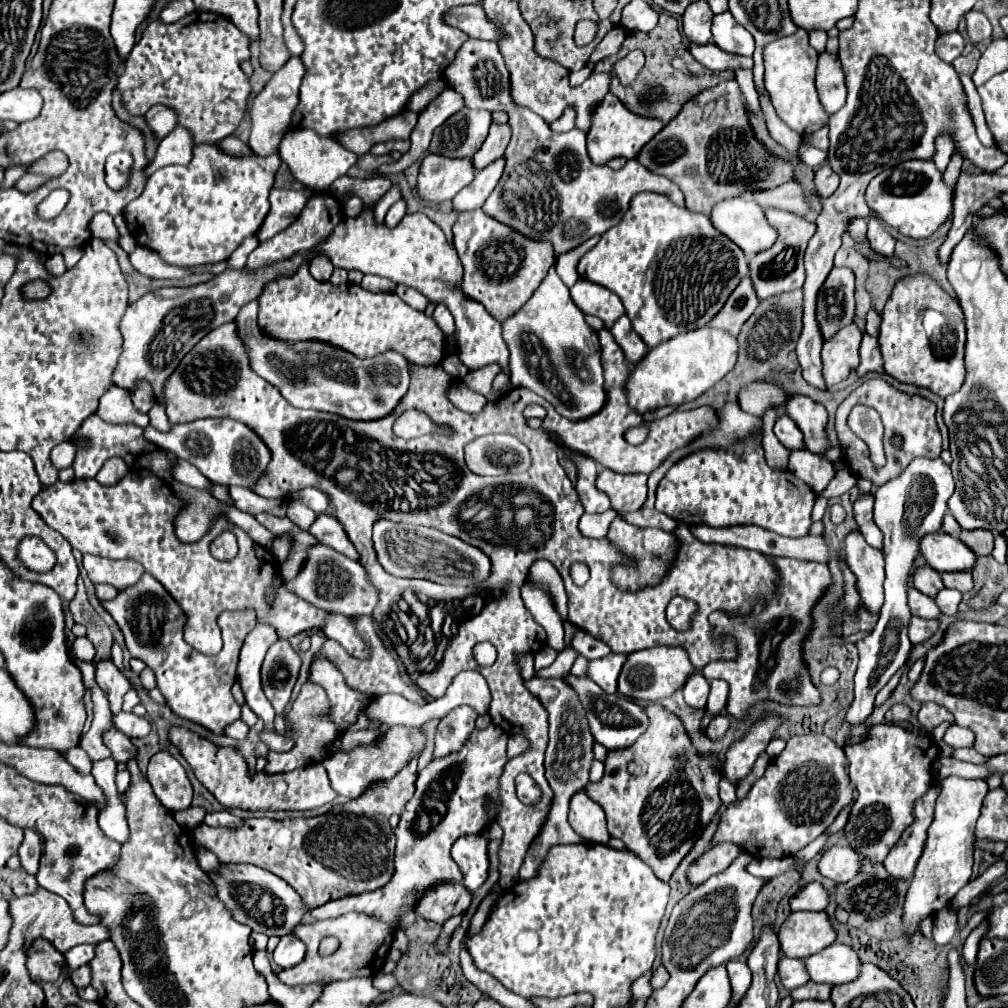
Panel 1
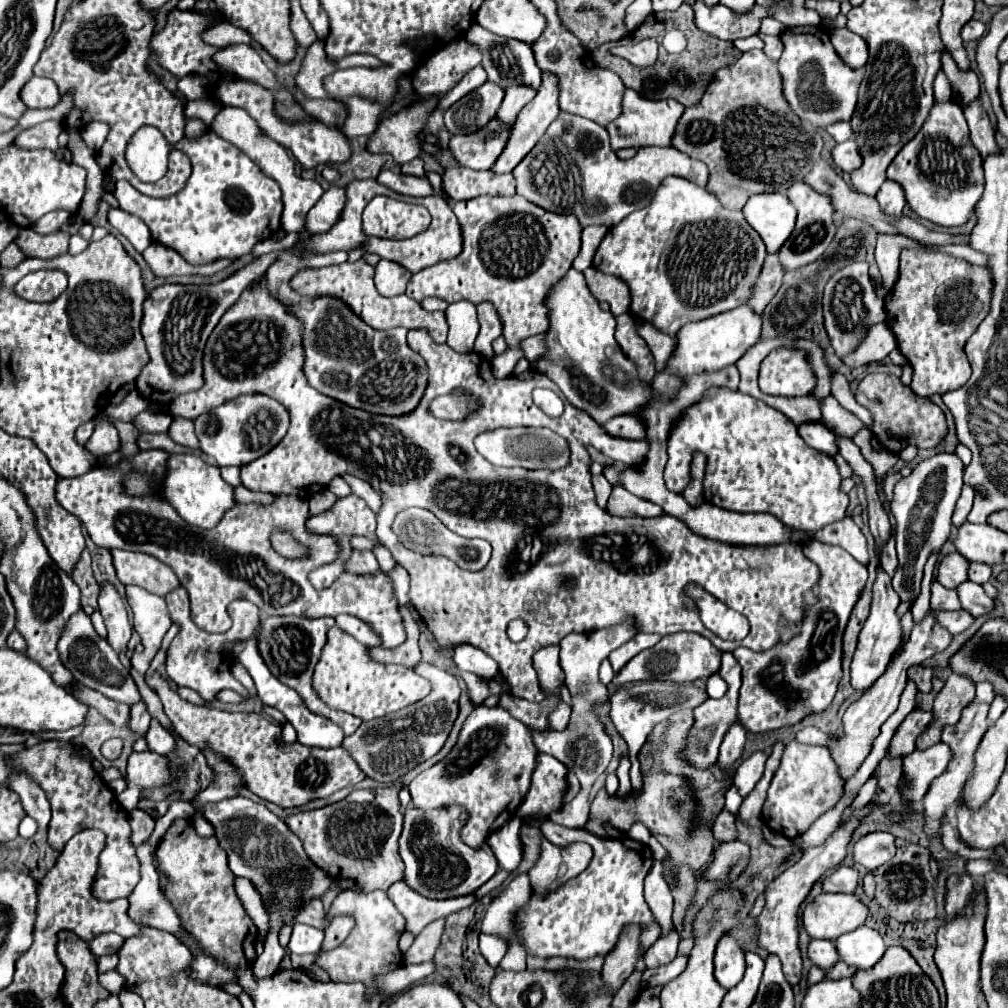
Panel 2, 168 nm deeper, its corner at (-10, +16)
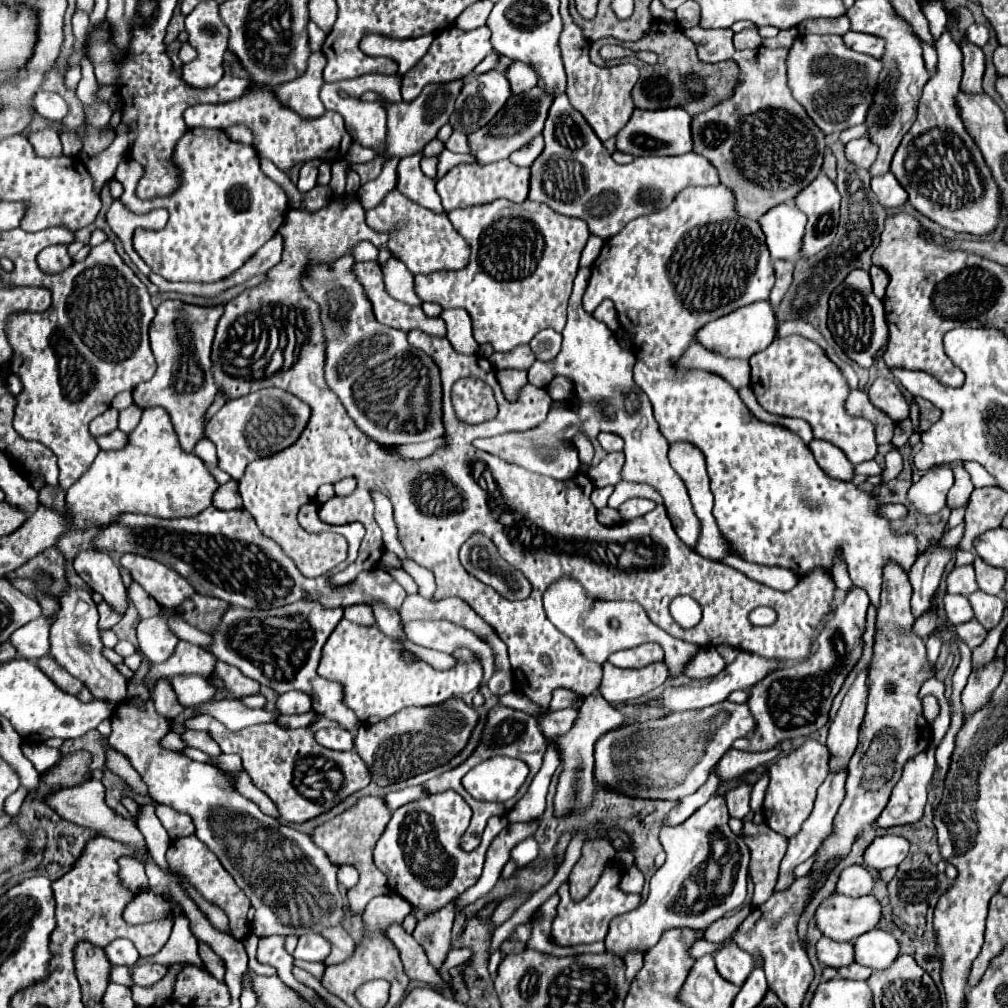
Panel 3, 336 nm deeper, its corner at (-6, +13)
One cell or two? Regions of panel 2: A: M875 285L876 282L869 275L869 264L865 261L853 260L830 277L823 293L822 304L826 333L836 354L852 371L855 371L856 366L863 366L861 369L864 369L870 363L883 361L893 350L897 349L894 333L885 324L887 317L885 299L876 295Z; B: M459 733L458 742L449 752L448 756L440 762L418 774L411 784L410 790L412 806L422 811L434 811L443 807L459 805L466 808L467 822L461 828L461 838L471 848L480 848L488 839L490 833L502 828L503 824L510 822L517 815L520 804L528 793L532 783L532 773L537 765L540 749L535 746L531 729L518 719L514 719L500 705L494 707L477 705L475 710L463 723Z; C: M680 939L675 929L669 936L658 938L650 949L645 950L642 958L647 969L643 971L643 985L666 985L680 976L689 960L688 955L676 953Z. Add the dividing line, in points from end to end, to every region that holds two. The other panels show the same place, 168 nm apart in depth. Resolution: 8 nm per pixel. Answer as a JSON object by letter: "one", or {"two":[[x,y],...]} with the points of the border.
{"A":{"two":[[884,323],[874,323],[854,349],[842,359]]},"B":"one","C":{"two":[[677,954],[664,965],[647,969]]}}

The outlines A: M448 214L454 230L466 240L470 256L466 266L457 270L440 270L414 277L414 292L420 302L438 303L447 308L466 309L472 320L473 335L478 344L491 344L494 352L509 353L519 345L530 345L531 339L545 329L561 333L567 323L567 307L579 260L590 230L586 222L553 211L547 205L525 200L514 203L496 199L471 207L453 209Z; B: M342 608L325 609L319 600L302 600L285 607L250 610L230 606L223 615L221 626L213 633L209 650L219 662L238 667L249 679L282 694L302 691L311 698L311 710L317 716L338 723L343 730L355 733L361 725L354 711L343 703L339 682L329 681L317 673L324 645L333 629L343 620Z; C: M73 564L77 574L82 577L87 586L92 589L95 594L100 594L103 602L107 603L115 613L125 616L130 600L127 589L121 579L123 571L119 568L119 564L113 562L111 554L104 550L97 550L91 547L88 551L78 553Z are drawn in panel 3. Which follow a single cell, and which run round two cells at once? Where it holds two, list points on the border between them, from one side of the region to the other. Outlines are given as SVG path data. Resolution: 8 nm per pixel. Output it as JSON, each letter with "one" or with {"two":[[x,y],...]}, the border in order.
{"A":"one","B":"one","C":"one"}

